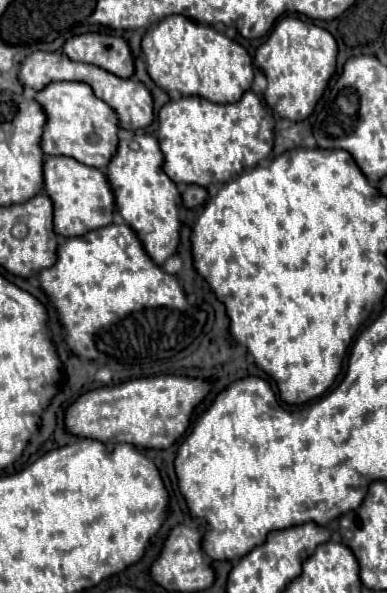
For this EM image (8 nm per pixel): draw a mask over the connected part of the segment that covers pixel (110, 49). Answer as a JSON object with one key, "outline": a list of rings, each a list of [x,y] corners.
{"outline":[[[88,32],[70,38],[64,46],[64,54],[76,62],[94,62],[120,78],[130,78],[134,74],[134,58],[130,44],[116,34]]]}

